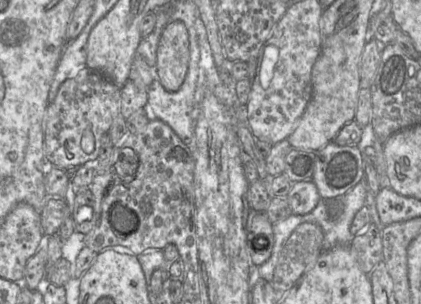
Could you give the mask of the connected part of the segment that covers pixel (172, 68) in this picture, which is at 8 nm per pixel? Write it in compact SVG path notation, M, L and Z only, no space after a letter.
M182 21L169 23L162 31L156 55L155 78L165 90L177 91L187 74L189 35Z

